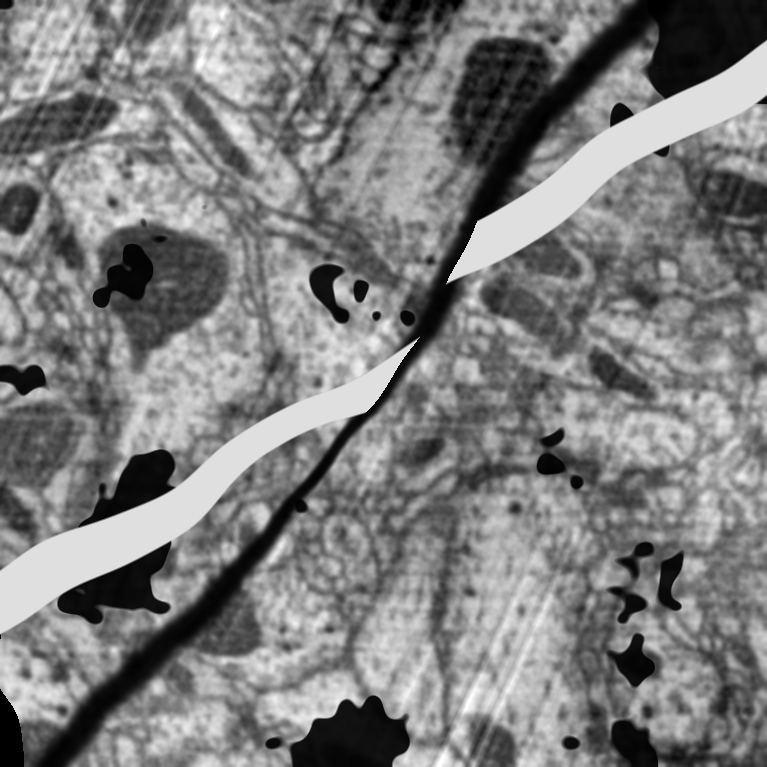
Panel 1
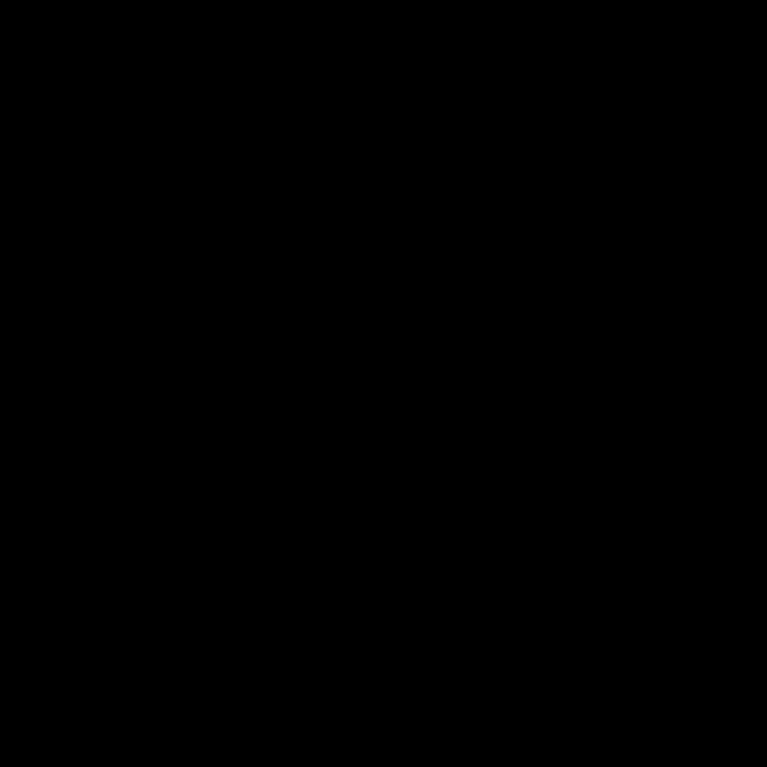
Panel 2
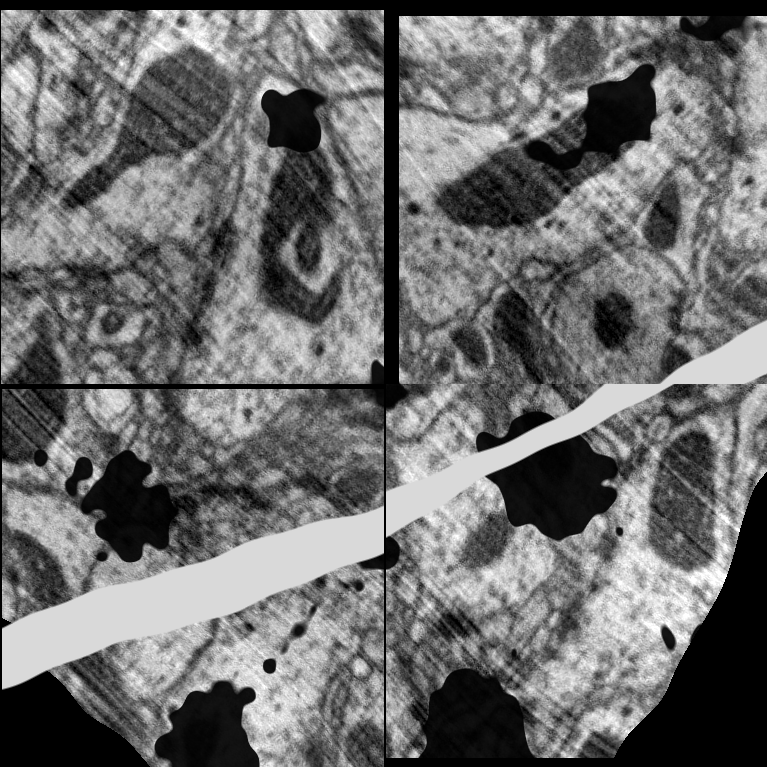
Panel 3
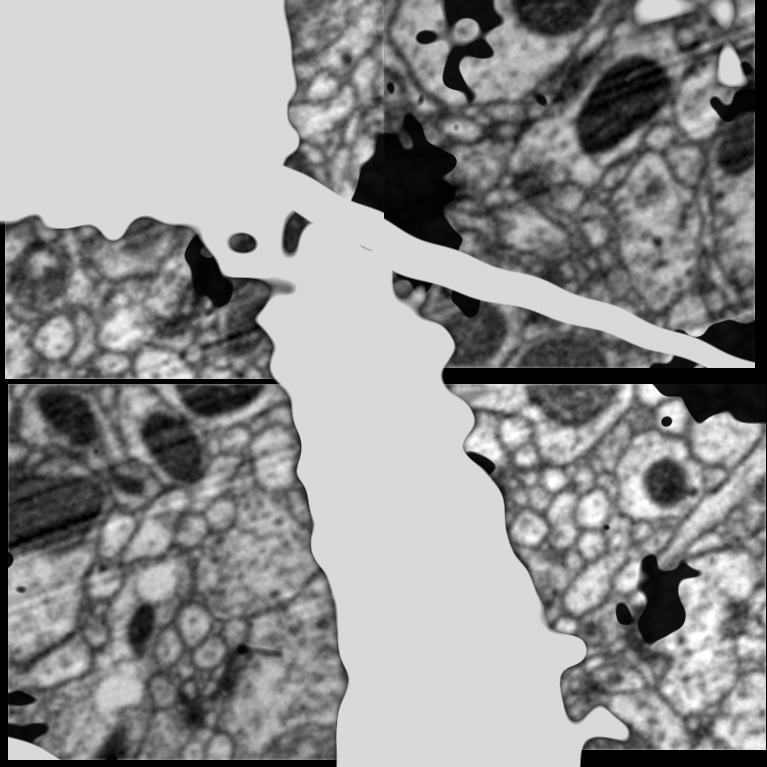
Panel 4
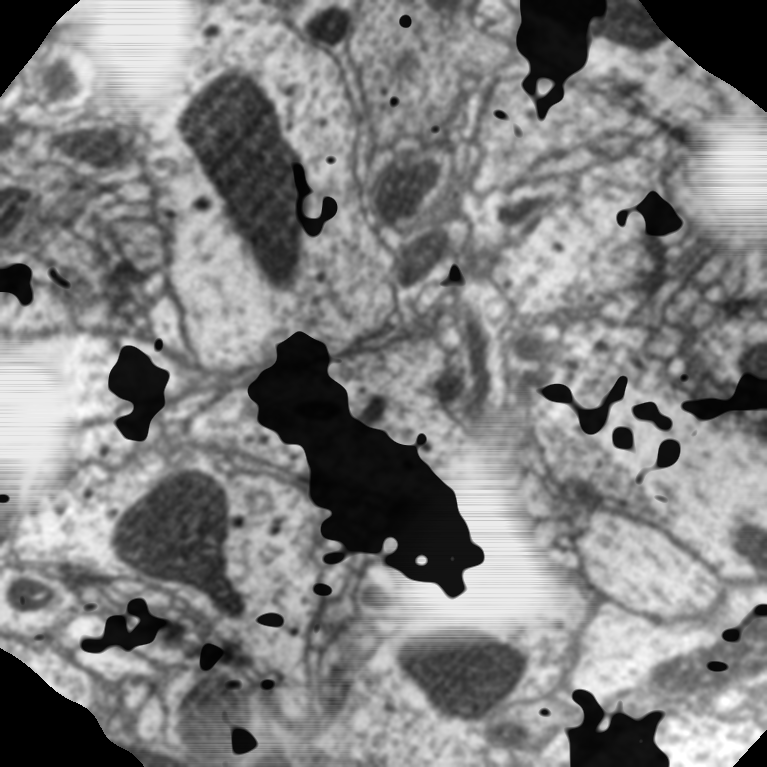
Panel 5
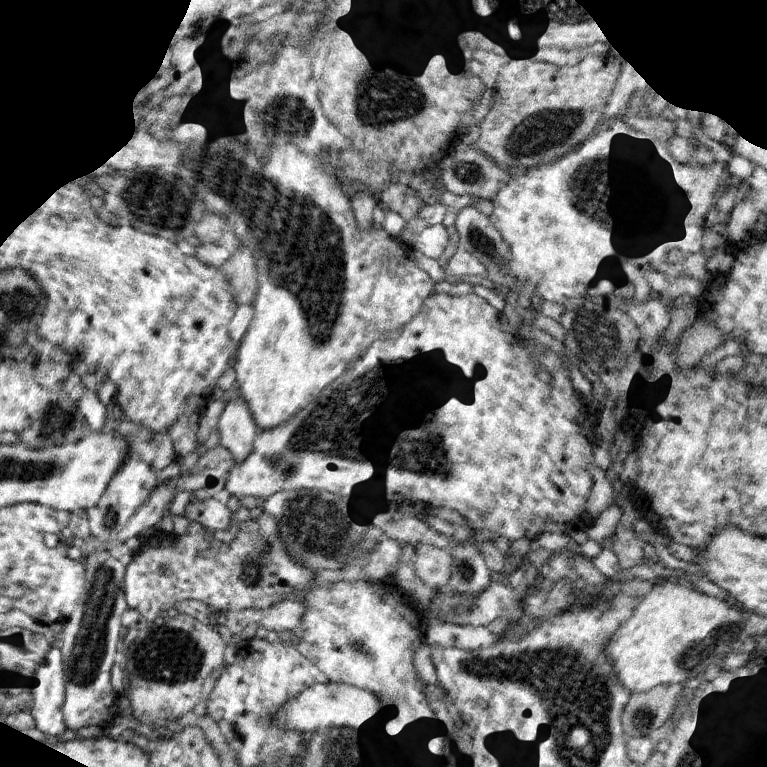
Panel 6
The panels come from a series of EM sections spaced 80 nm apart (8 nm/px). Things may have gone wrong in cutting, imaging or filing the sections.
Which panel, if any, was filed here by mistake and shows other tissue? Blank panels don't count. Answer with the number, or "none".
4

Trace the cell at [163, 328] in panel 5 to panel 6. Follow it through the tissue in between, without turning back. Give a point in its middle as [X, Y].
[239, 433]

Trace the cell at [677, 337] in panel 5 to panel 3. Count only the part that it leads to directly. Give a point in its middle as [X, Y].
[376, 647]

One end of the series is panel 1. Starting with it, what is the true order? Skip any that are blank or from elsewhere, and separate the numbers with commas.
1, 5, 3, 6

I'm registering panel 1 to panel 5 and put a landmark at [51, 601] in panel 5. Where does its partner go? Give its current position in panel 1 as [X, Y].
[23, 238]

